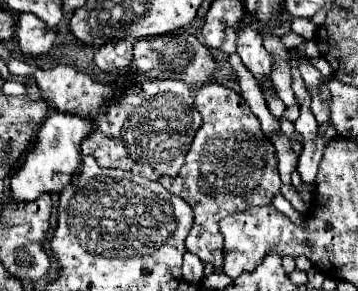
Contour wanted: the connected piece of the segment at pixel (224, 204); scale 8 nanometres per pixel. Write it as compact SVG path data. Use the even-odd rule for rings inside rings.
M217 82L203 84L195 96L195 108L199 110L203 118L203 126L193 138L191 150L187 152L185 164L179 170L177 178L161 178L161 184L175 196L181 196L195 214L193 228L189 230L189 236L185 240L185 246L189 252L197 254L203 262L209 262L213 266L223 264L223 242L221 242L221 232L217 228L219 220L233 214L233 212L243 212L247 206L265 206L271 204L275 194L279 194L279 170L277 170L277 152L275 146L263 138L261 126L257 116L251 112L247 102L241 98L241 94L233 88L227 88Z

